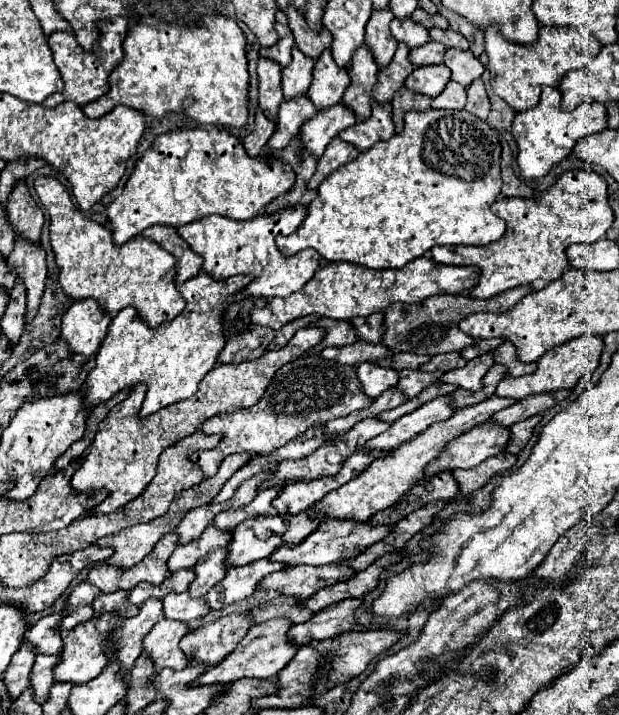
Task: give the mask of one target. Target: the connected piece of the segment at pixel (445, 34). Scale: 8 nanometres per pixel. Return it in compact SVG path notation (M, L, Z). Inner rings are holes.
M431 29L431 31L429 31L429 37L431 37L431 41L443 43L445 47L469 49L469 41L467 41L463 35L455 33L455 31L451 31L451 29L447 29L447 31L441 31L441 29Z

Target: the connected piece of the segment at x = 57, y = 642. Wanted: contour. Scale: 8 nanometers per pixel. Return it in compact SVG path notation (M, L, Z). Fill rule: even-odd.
M47 615L39 619L35 625L31 625L25 631L25 641L35 647L35 653L43 655L59 655L61 653L61 633L57 633L57 621L59 615Z

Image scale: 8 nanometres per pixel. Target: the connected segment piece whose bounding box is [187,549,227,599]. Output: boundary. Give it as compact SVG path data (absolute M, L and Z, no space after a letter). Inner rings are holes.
M217 549L217 553L209 553L209 557L205 557L205 561L201 561L201 565L195 565L195 579L189 585L189 597L199 599L203 597L217 581L221 581L221 577L225 577L227 569L223 565L225 561L225 549Z

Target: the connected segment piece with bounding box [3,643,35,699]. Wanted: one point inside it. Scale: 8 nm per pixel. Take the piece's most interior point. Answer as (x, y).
(16, 678)

